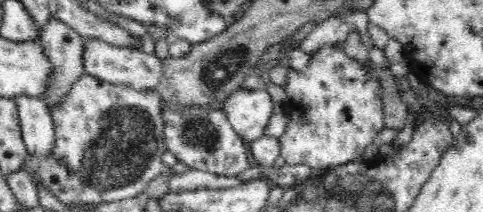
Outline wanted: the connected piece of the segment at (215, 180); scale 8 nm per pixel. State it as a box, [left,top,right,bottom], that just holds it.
[164,168,247,192]

